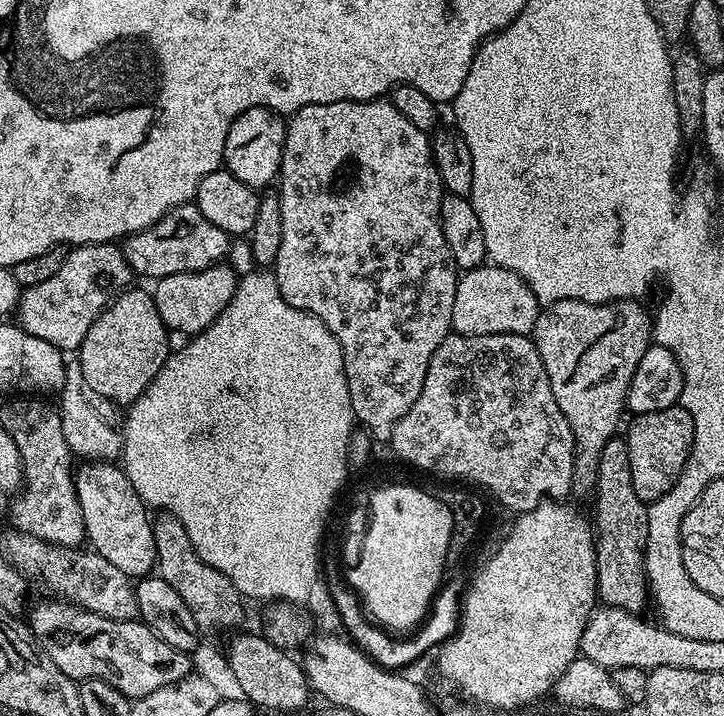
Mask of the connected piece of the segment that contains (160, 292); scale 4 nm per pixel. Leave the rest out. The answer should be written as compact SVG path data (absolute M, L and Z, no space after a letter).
M221 262L206 270L170 274L155 281L154 295L158 314L162 318L164 327L173 333L195 334L204 332L218 318L218 314L222 314L222 310L226 310L230 298L234 298L237 279L231 265L227 262Z

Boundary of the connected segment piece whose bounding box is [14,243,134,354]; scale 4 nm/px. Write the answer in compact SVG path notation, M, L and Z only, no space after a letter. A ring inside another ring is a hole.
M81 244L73 247L68 253L66 262L62 262L59 270L46 282L38 282L38 286L30 286L20 293L20 302L14 313L15 323L24 332L34 334L34 338L42 338L42 342L50 342L50 346L59 348L65 354L75 353L80 343L86 338L90 326L104 313L104 309L133 283L134 273L124 257L123 247L110 244Z

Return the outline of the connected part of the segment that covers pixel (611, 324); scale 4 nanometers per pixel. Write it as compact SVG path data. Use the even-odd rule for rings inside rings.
M562 299L556 303L552 303L543 307L540 316L536 319L535 326L532 331L532 337L535 342L539 357L542 358L543 365L546 366L547 377L550 378L550 388L554 393L554 400L558 403L558 408L562 411L563 417L570 423L571 433L575 438L575 456L574 456L574 474L571 475L571 495L578 498L588 499L593 495L597 484L598 461L601 458L601 452L606 442L615 437L615 432L622 414L627 405L629 384L634 376L634 371L638 368L638 363L642 360L643 354L648 347L651 347L651 331L652 321L651 313L646 312L641 306L641 301L635 300L616 300L613 303L590 303L582 302L581 299Z

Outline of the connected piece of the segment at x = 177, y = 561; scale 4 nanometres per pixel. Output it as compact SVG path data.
M164 510L153 519L152 529L156 547L155 571L163 580L170 582L170 586L174 586L182 602L190 606L190 614L194 614L196 625L202 630L236 627L239 629L239 624L244 620L245 601L234 586L234 582L230 582L230 578L226 578L222 570L214 570L214 566L198 558L182 522L178 522L178 518L174 518L171 512Z

